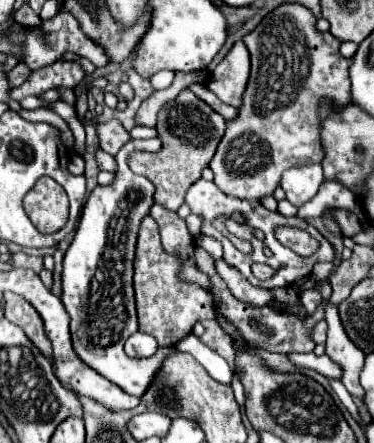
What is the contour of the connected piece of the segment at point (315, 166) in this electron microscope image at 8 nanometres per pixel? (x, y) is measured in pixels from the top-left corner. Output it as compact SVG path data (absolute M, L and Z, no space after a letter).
M305 163L305 165L289 167L281 177L281 187L283 187L287 199L295 207L301 207L311 197L315 197L323 179L325 177L323 177L321 163Z

